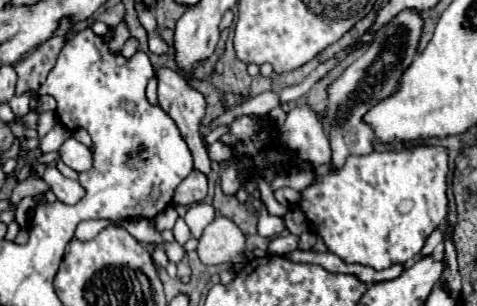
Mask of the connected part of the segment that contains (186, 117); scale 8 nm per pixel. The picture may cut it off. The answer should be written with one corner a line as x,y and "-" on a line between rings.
158,66
154,68
156,72
156,78
158,78
158,102
160,102
160,108
164,112
168,112
172,116
172,120
176,122
176,126
180,128
180,134
184,136
190,152
192,152
192,158
194,158
194,168
200,168
200,172
208,174
210,172
210,158
206,154
206,148
202,144
202,138
200,138
200,132
198,132
198,126
200,126
200,120
204,116
204,108
206,108
206,102
204,102
204,96
196,90
192,90
188,86
188,82
174,70
166,68
166,66

